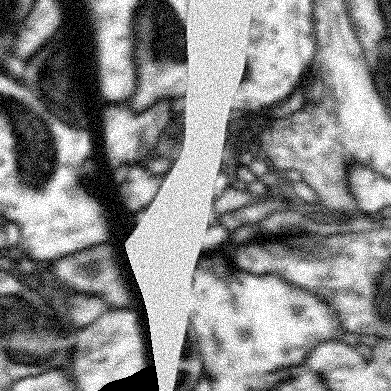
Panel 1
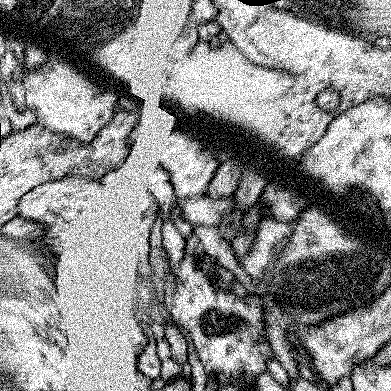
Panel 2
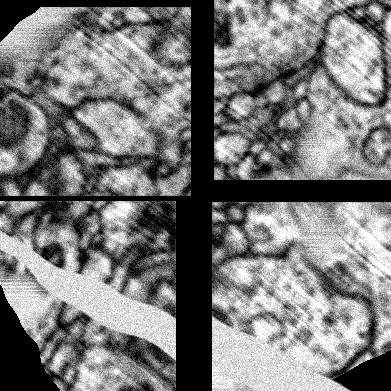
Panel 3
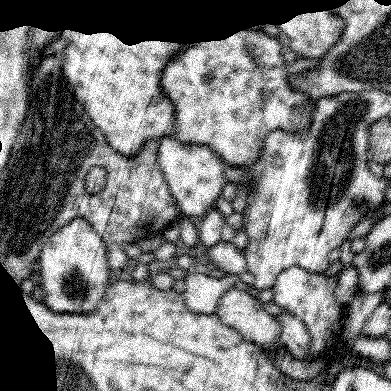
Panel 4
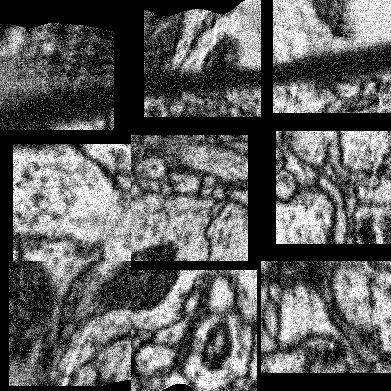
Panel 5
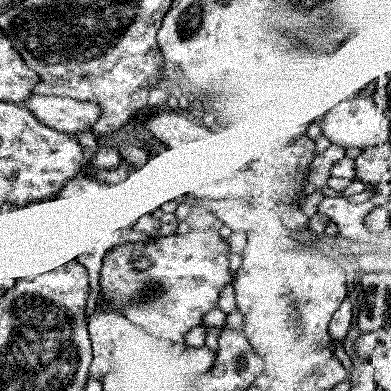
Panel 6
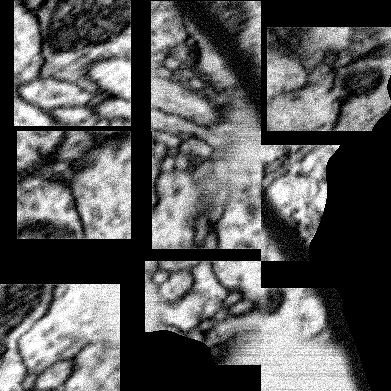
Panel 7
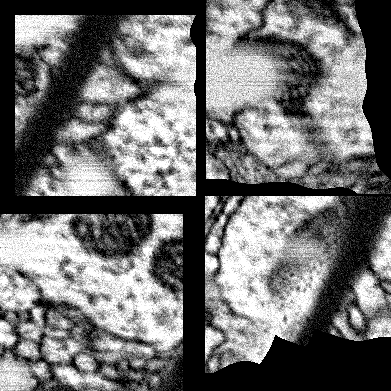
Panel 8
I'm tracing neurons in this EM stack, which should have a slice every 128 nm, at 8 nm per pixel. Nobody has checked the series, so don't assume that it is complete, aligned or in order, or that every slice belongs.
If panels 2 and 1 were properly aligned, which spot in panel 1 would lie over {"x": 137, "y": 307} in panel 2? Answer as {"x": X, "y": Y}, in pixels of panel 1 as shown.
{"x": 14, "y": 268}

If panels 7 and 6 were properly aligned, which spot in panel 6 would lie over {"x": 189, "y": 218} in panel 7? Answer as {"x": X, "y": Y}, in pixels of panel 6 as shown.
{"x": 201, "y": 277}

